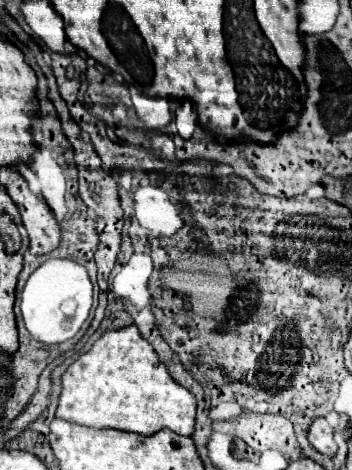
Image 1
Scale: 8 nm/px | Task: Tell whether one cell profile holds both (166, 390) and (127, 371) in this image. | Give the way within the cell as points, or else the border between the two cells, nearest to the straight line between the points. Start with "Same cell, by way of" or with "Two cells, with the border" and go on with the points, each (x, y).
Same cell, by way of (145, 386)

